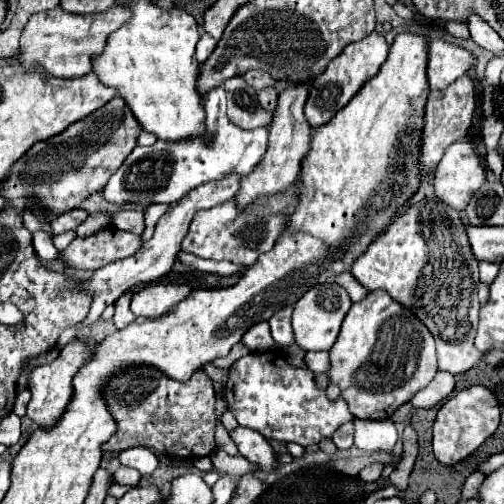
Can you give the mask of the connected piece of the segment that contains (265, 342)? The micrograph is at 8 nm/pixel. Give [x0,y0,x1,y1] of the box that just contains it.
[243,321,275,351]

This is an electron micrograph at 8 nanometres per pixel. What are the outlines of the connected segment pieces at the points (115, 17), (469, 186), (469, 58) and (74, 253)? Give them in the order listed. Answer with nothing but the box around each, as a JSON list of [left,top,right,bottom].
[[15,5,129,79],[435,141,485,211],[427,41,473,91],[59,227,141,271]]

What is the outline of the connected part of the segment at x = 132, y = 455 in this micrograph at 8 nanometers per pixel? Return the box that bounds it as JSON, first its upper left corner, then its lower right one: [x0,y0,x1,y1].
[119,447,159,475]

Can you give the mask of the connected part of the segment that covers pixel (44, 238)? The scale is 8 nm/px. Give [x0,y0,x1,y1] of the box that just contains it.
[33,231,59,261]

